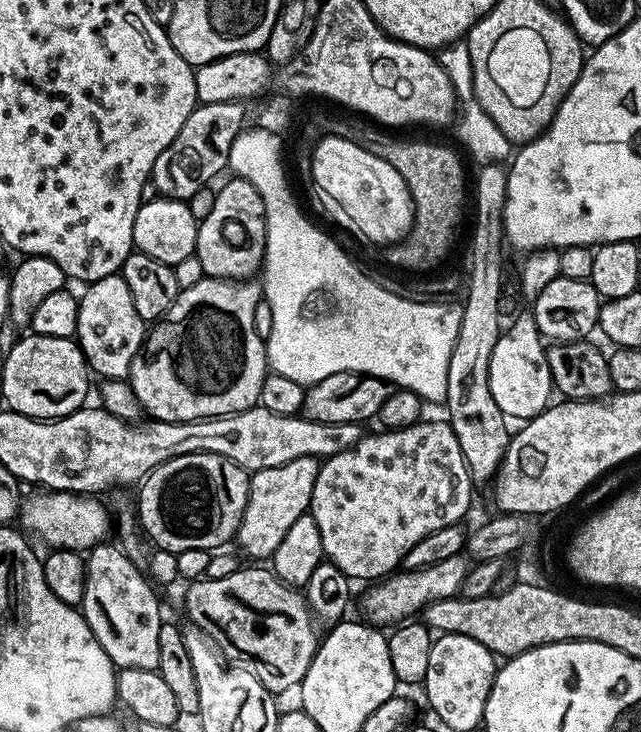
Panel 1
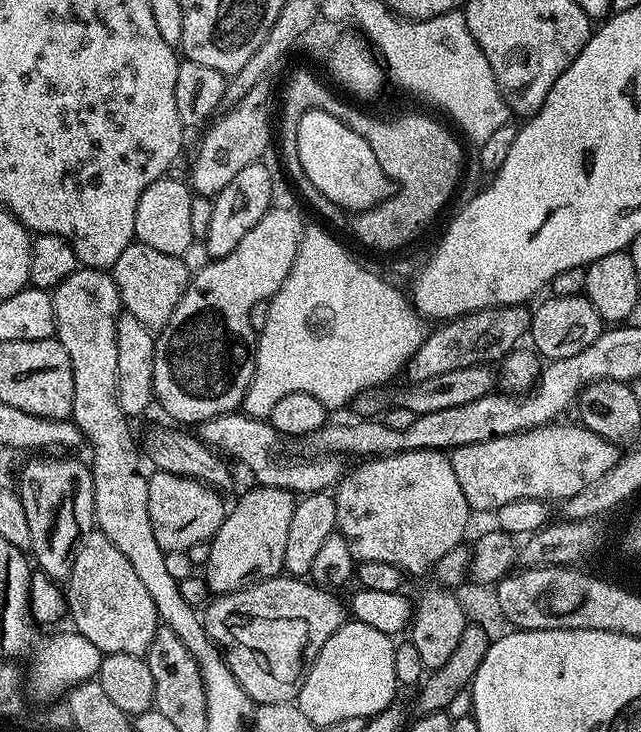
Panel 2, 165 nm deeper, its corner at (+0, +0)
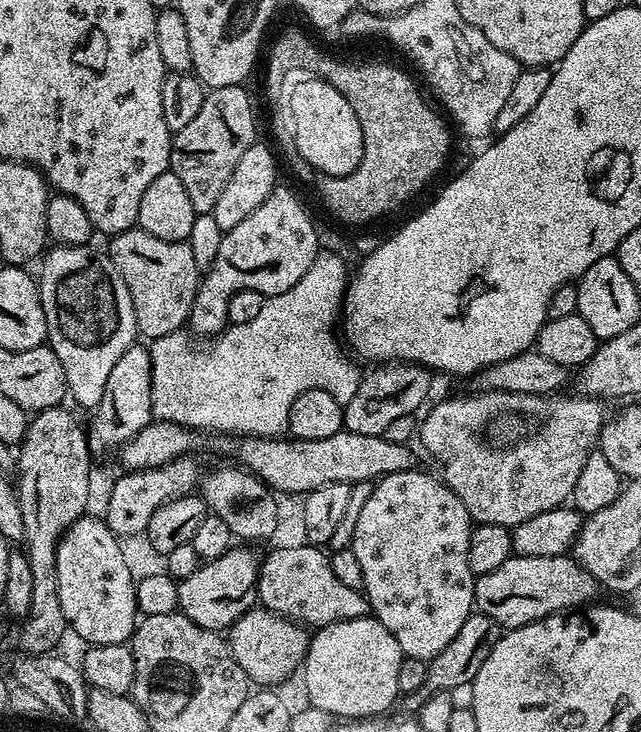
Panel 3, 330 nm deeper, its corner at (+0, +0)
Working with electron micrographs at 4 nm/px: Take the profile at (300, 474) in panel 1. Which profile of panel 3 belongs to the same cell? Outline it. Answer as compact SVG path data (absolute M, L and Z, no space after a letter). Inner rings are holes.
M234 546L222 558L201 563L190 578L178 583L178 611L190 622L198 622L211 632L223 633L257 603L256 582L260 578L261 557L251 552L251 547Z

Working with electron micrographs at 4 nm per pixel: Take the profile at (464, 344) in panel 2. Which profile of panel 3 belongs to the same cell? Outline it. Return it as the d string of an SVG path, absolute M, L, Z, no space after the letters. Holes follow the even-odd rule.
M384 362L373 372L365 371L360 377L360 385L358 391L354 393L354 398L350 398L350 402L344 405L344 428L354 434L370 434L371 436L383 436L386 426L390 426L390 422L396 421L403 416L411 416L419 413L419 408L425 407L424 399L428 396L428 387L434 379L433 373L425 368L423 364L410 364L407 362Z

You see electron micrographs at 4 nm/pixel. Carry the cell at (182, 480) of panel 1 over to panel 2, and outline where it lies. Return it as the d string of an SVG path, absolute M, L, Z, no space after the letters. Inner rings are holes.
M153 471L148 476L148 509L158 546L165 552L187 552L194 542L211 541L226 515L226 504L220 501L220 496L217 489L202 480Z

